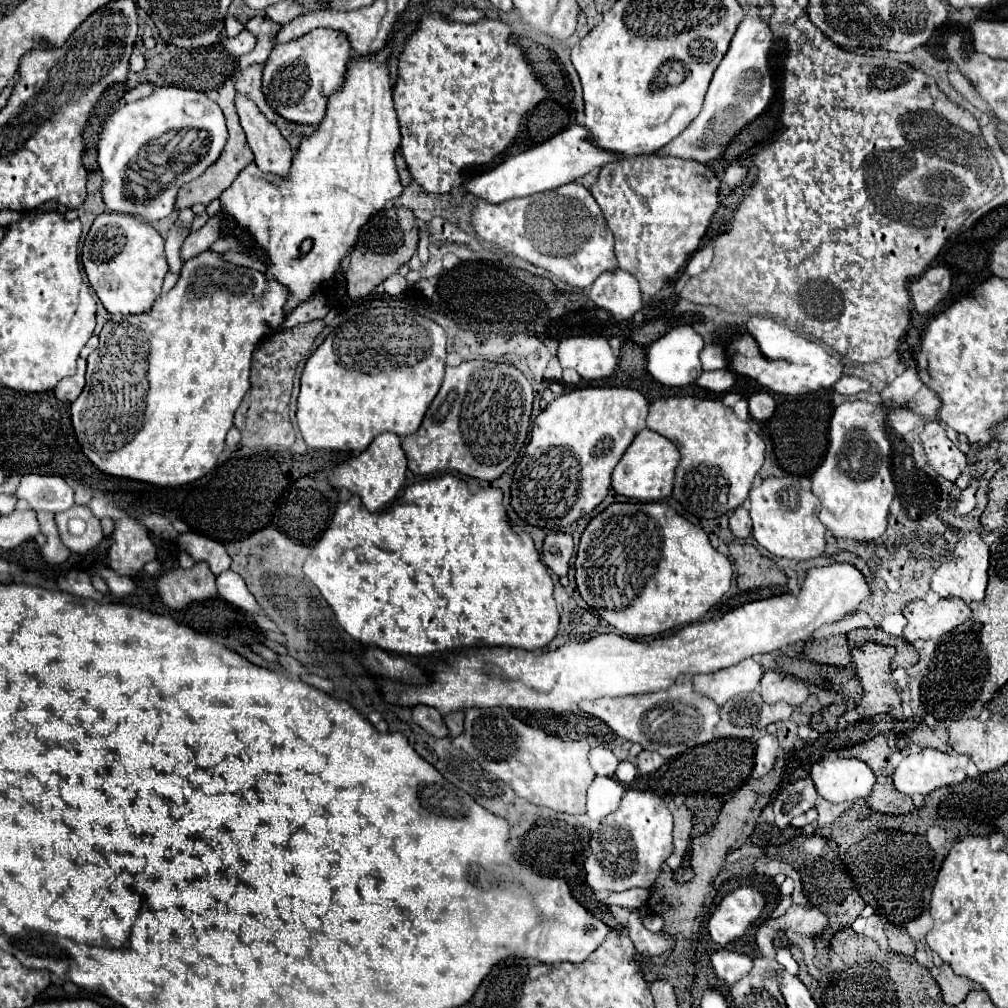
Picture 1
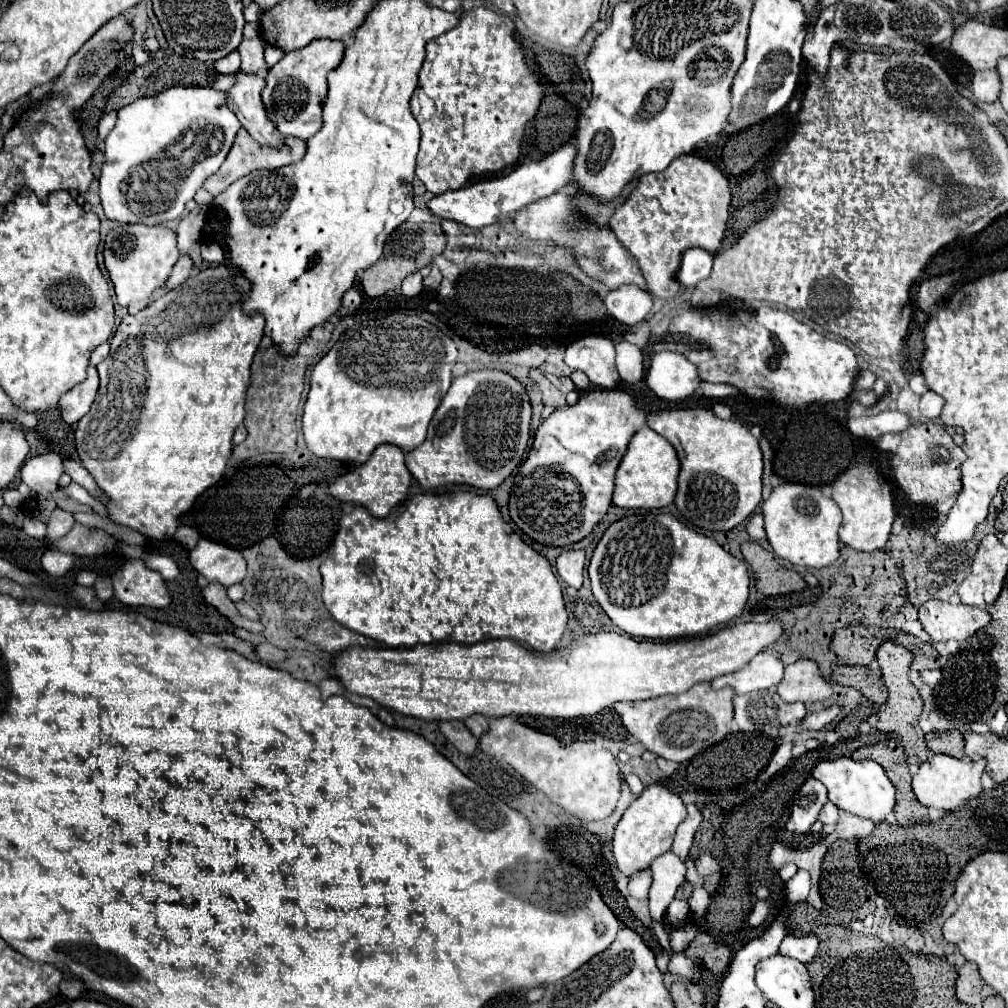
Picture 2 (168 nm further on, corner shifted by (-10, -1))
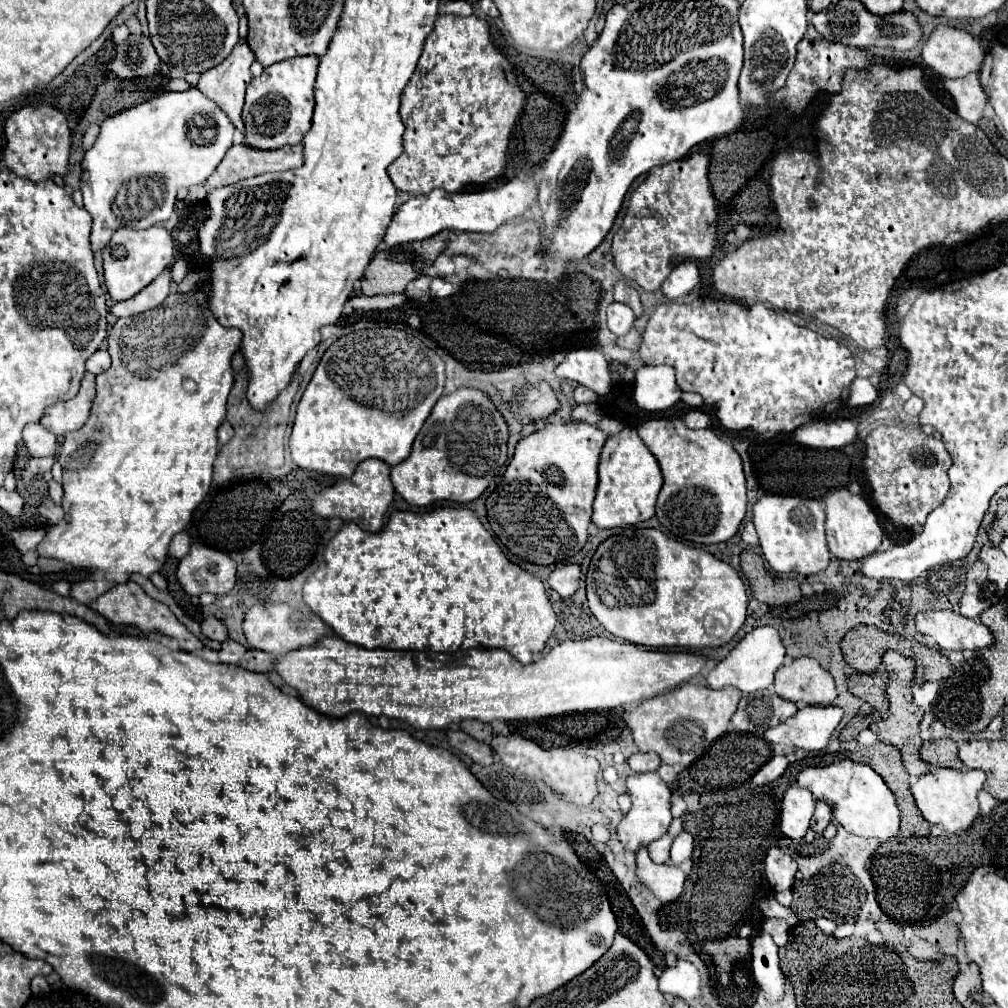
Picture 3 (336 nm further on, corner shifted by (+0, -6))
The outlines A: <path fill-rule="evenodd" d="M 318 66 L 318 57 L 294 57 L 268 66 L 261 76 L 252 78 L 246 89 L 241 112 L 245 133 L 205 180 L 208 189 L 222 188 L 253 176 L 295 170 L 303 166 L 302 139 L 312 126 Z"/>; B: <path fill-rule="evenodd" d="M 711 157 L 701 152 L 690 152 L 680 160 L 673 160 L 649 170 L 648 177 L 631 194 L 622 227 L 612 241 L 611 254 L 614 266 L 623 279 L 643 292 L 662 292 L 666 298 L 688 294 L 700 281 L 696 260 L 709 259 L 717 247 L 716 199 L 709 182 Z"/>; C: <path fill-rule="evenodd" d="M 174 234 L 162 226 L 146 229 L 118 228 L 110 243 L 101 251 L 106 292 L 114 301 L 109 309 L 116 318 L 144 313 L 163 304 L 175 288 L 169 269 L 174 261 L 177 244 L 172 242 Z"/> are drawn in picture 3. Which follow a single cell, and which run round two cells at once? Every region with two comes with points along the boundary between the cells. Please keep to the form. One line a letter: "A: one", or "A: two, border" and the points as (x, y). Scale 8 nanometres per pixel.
A: two, border (241, 141), (247, 146), (265, 150), (276, 149), (287, 144), (301, 143)
B: two, border (695, 261), (682, 261), (661, 282), (658, 291)
C: two, border (168, 269), (163, 270), (136, 294), (119, 302), (114, 301)

